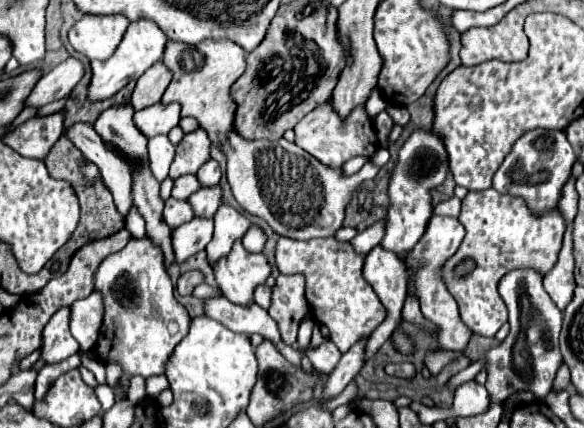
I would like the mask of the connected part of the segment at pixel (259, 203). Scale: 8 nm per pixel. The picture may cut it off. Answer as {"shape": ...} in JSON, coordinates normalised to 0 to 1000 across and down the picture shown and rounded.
{"shape":[[[349,91],[339,105],[288,96],[281,147],[298,171],[277,241],[308,241],[312,273],[332,273],[356,311],[363,339],[377,339],[390,376],[390,428],[408,479],[418,493],[452,512],[476,549],[497,558],[568,554],[589,516],[589,484],[599,474],[603,446],[627,418],[640,418],[647,386],[630,376],[610,409],[589,414],[586,400],[568,400],[524,362],[507,334],[476,329],[425,329],[401,301],[404,241],[394,227],[397,194],[421,161],[421,119],[394,91]]]}

